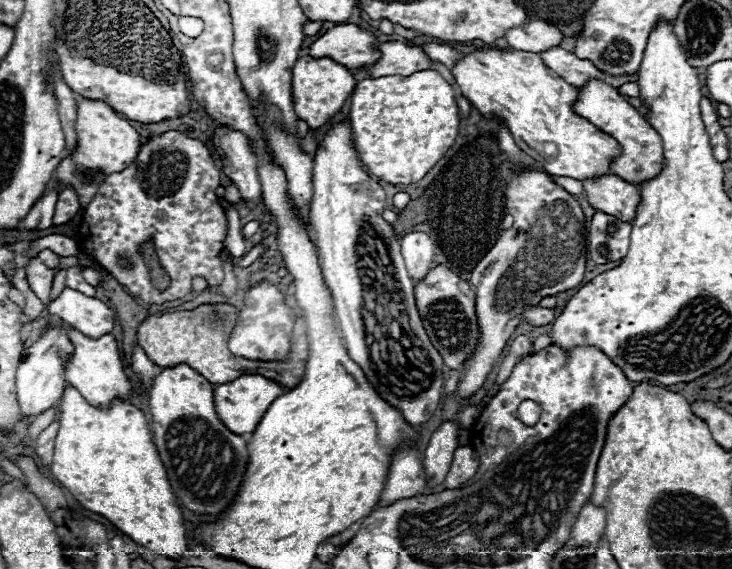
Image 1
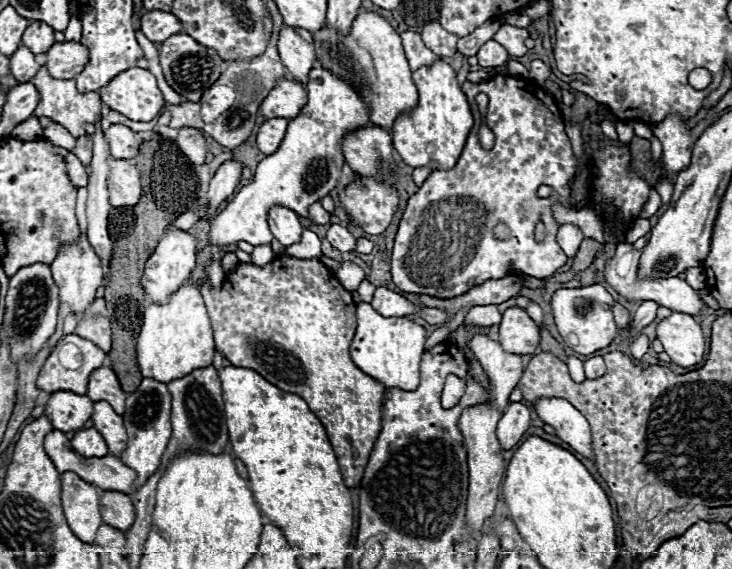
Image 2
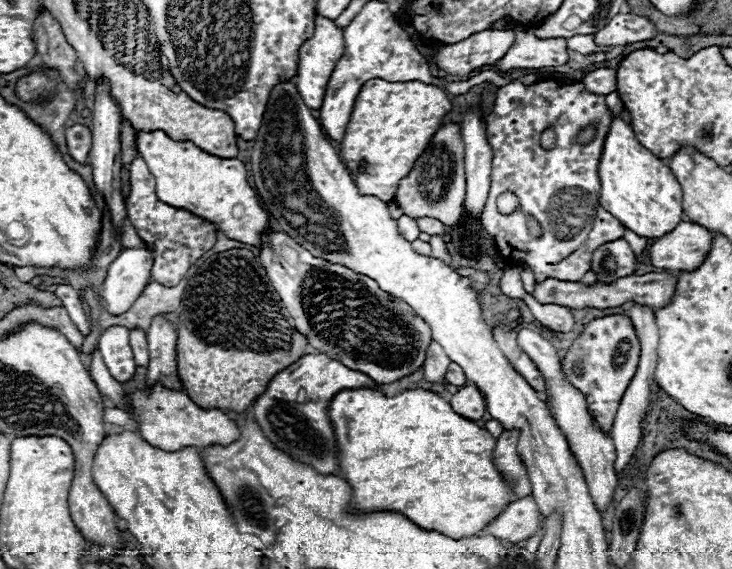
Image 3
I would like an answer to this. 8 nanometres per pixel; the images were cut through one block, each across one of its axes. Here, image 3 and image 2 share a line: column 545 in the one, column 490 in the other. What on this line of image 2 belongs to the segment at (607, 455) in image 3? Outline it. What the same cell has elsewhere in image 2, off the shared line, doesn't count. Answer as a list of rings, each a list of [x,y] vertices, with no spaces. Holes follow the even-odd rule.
[[[474,334],[468,342],[474,356],[484,366],[490,384],[492,384],[492,402],[504,410],[508,406],[508,396],[514,386],[520,382],[524,366],[520,354],[510,354],[502,350],[496,340],[490,340],[486,334]]]

